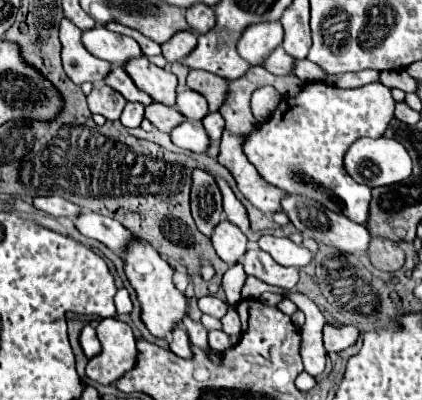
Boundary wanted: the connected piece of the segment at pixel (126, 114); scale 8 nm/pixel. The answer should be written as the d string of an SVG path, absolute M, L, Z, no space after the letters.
M126 103L124 111L122 111L122 115L120 115L120 123L122 123L124 127L128 127L128 129L138 127L138 125L140 125L140 121L144 119L144 117L142 117L142 113L144 113L144 105Z

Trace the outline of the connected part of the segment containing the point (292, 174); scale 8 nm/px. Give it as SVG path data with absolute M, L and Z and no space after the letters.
M306 83L296 97L286 97L266 123L254 127L244 143L244 153L270 185L286 193L304 193L320 205L366 225L372 199L370 189L350 181L342 169L342 157L356 139L382 137L392 121L394 105L390 89L378 83L356 89Z

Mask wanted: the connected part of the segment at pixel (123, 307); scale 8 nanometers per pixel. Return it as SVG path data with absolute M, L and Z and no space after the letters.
M122 287L122 289L116 293L116 313L122 315L122 313L130 313L130 311L132 311L132 301L130 301L128 291Z

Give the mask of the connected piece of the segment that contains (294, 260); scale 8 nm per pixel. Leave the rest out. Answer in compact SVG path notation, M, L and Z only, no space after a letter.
M264 235L260 237L258 245L282 267L306 267L312 261L312 253L306 247L292 243L288 237Z

